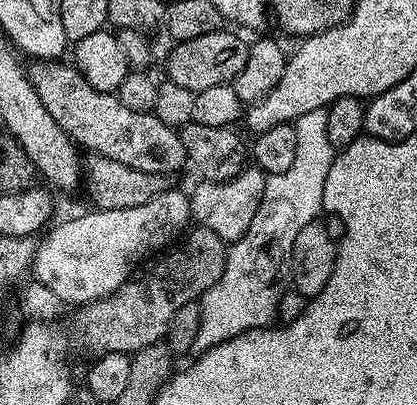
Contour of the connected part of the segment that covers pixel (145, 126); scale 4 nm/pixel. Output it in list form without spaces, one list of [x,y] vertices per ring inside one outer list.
[[[33,60],[28,63],[27,71],[35,92],[39,92],[39,100],[43,100],[43,108],[51,112],[51,120],[67,132],[67,136],[86,151],[101,154],[107,160],[119,160],[119,164],[127,164],[127,168],[139,168],[139,172],[155,172],[156,174],[176,175],[181,165],[186,165],[187,157],[180,133],[174,127],[163,124],[157,115],[150,112],[132,111],[123,104],[116,93],[100,94],[78,72],[76,65],[65,60]]]

